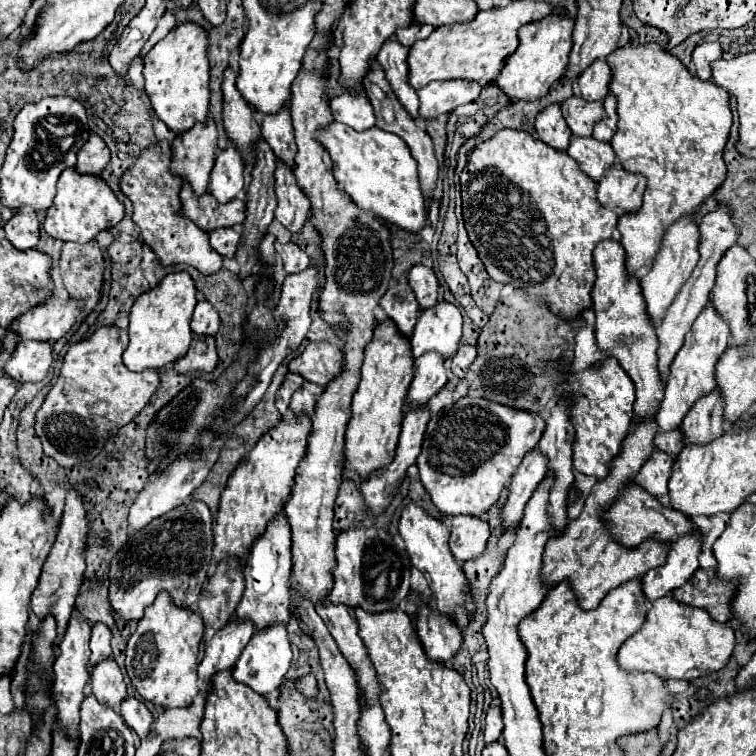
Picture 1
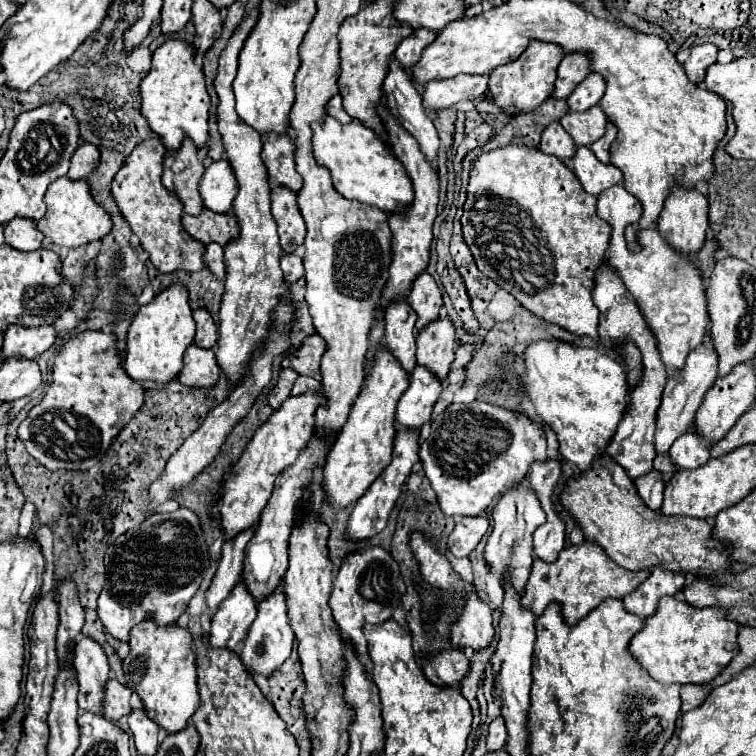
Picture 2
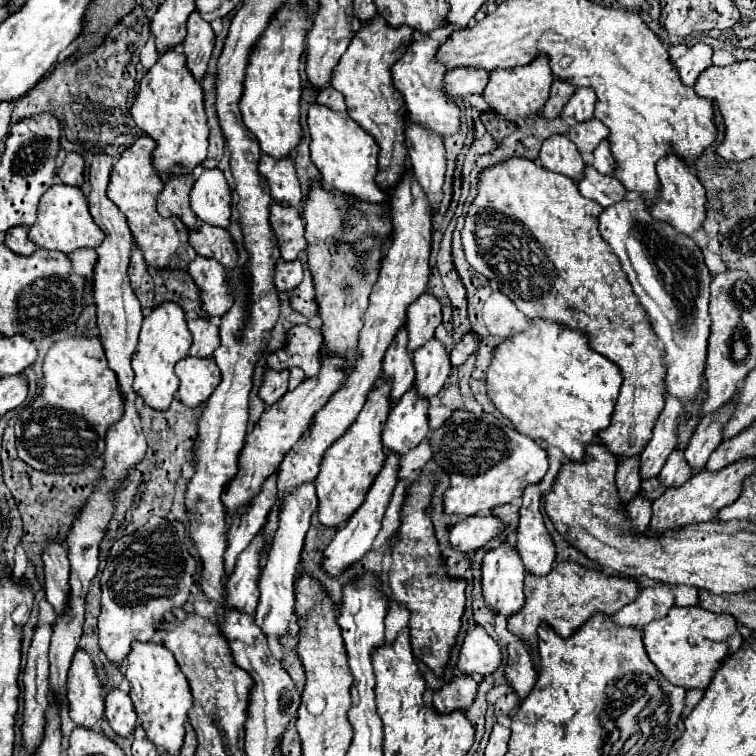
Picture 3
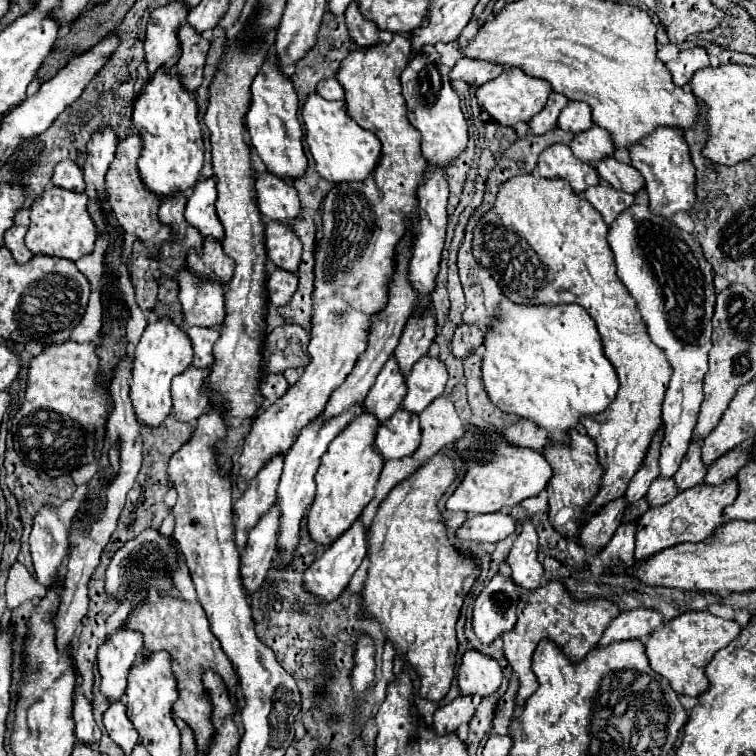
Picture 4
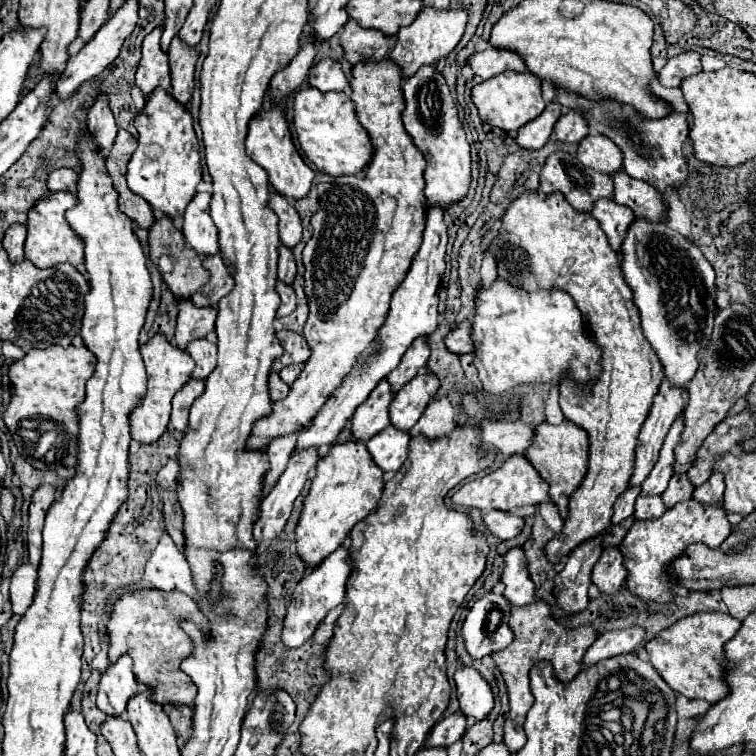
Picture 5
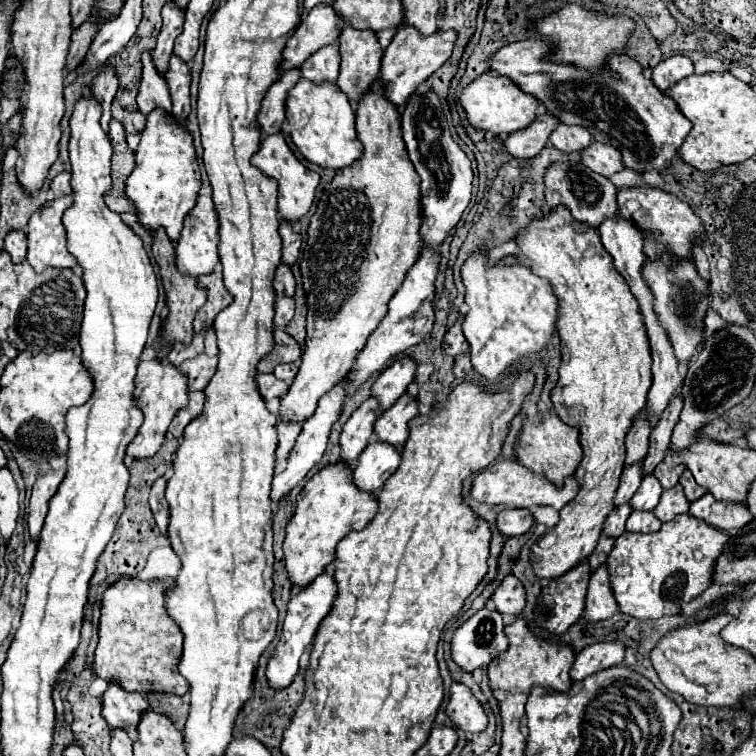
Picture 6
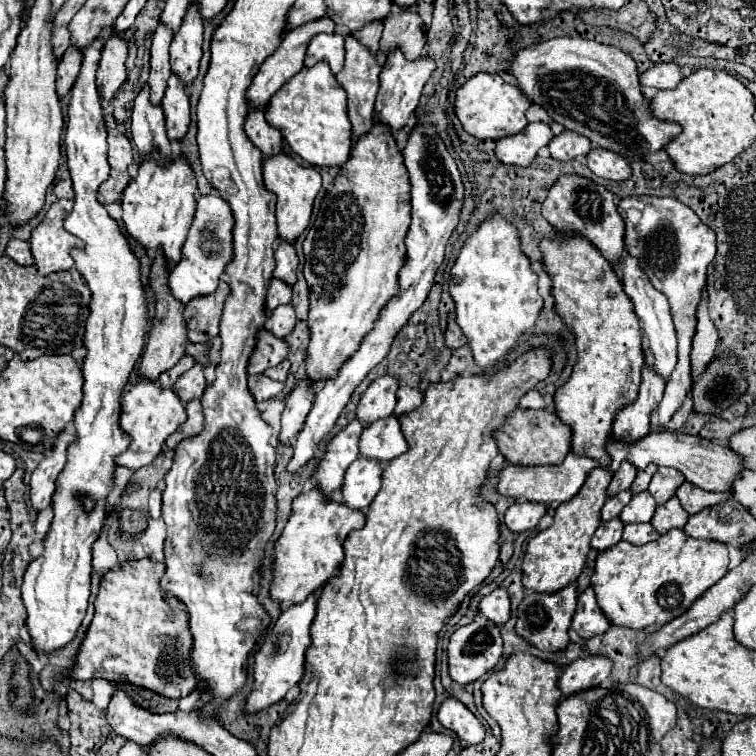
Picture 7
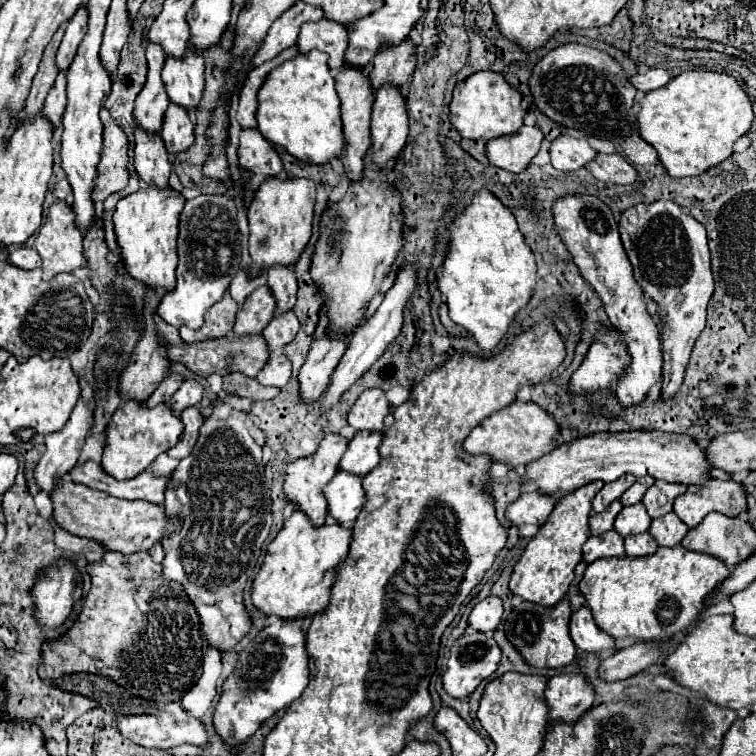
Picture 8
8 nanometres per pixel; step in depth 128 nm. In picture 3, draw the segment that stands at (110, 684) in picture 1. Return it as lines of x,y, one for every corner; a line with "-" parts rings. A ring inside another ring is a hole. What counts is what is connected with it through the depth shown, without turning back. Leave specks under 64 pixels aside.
112,690
108,692
106,696
106,710
104,710
104,716
106,720
110,722
112,730
122,736
122,738
130,738
136,724
138,724
138,718
136,718
136,712
134,712
134,706
132,706
132,700
126,692
122,690

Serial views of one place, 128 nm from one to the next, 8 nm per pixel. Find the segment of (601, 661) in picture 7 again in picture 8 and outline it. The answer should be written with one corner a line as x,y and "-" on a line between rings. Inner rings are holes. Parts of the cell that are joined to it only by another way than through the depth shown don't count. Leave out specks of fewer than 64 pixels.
560,674
548,680
544,690
548,706
548,726
554,722
576,722
588,708
594,706
594,690
584,674

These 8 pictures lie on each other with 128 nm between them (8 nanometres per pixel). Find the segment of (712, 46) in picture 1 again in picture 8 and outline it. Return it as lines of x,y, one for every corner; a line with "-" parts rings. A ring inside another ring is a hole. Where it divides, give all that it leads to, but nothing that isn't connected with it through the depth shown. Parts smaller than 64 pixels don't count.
650,68
642,74
636,74
630,78
630,84
636,88
636,90
642,90
642,92
650,92
650,90
656,90
656,88
662,88
666,86
670,80
670,72
664,70
664,68

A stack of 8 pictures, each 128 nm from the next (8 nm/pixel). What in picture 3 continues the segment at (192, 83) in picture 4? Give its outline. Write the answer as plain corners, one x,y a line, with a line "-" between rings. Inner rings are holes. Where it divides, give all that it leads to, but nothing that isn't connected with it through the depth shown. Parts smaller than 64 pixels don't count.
192,12
188,18
186,26
188,34
184,40
184,56
186,56
186,66
192,72
192,76
200,82
206,74
208,60
214,48
214,32
206,20
198,16
198,12

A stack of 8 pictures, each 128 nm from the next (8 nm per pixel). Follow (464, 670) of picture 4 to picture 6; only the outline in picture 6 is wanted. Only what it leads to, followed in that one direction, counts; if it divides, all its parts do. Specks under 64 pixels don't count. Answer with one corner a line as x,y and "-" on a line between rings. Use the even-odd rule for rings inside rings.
452,684
450,686
450,700
446,706
446,714
452,720
452,724
464,732
478,734
488,726
488,718
484,714
482,704
472,696
470,688
464,684

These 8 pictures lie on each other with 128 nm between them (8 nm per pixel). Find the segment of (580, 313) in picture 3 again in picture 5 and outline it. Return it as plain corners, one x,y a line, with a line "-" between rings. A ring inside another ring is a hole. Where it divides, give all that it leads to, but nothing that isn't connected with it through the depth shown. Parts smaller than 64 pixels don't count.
526,192
518,200
514,200
514,204
504,214
498,236
496,236
496,240
492,240
488,250
496,256
498,276
510,280
514,286
520,286
526,290
562,288
564,292
568,292
574,298
576,308
582,312
584,320
586,320
588,334
602,350
602,356
600,356
602,370
594,384
580,386
580,384
566,382
566,378
560,380
562,382
560,384
560,410
564,412
564,416
570,422
574,422
576,426
580,426
588,432
590,462
588,462
588,472
586,472
582,484
570,496
568,516
564,520
562,532
558,536
554,536
552,540
548,540
548,544
544,546
544,554
546,554
548,562
552,562
552,564
558,564
562,558
566,558
572,552
568,556
564,570
558,572
558,576
554,578
552,594
556,596
556,604
566,614
578,614
578,612
586,610
586,606
588,606
590,574
592,574
596,560
602,554
602,546
600,546
602,534
606,534
606,530
610,526
612,506
614,506
616,498
628,488
630,472
634,470
636,438
650,412
650,404
654,400
654,392
658,392
658,384
662,382
664,368
662,368
658,356
654,354
654,348
650,348
650,342
642,334
640,312
638,312
636,304
632,302
632,290
620,272
620,256
610,248
606,234
602,232
602,228
598,228
598,222
592,216
582,216
582,212
574,212
574,208
570,208
570,204
566,204
566,200
562,200
562,196
558,196
558,194
544,198
542,192

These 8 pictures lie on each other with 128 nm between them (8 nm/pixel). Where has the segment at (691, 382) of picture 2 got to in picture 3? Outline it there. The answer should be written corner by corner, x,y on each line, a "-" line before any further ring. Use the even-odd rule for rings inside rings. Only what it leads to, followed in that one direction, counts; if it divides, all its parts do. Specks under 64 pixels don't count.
666,394
666,406
654,426
654,436
646,444
640,456
640,478
642,480
658,476
666,458
674,450
674,420
678,418
678,414
682,414
682,404
678,404
678,400

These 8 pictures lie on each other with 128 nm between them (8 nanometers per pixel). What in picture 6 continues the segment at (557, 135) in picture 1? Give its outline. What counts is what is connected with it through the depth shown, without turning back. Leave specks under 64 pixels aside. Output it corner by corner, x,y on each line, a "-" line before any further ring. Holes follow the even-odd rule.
562,162
562,164
554,164
548,168
546,176
546,206
548,208
556,208
556,206
566,206
570,210
570,214
574,216
574,220
598,230
598,226
608,220
608,218
616,218
616,186
604,178
598,176
596,172
592,172
590,168
586,168
584,164
574,164
574,162

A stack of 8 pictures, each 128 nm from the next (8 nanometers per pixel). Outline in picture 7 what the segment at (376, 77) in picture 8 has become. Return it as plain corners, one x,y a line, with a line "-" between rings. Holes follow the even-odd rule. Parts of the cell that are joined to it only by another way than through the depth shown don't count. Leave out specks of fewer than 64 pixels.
392,8
384,20
380,50
384,54
400,50
406,60
418,60
422,56
424,44
426,36
416,10
408,8
406,12
398,12
398,8

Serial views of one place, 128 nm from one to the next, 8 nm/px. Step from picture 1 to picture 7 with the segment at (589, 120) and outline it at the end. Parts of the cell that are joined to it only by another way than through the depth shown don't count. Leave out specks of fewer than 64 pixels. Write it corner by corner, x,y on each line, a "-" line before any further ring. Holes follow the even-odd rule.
592,148
590,154
586,156
586,164
596,176
606,178
606,180
622,182
622,180
628,180
632,176
630,164
620,154
612,152
612,150

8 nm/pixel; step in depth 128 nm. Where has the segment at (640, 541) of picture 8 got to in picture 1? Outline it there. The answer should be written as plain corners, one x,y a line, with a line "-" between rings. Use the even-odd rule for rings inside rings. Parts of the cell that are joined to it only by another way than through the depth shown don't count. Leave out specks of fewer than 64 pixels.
712,390
704,396
704,400
698,400
694,408
686,414
686,420
680,426
682,430
682,442
688,444
710,444
714,438
722,436
724,432
724,420
722,420
722,398
718,390

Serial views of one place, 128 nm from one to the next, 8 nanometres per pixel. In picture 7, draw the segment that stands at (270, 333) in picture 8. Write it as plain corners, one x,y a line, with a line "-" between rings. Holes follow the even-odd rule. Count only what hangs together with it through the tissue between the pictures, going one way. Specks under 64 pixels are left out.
284,304
278,306
274,312
270,312
270,316
264,322
264,328
268,332
272,332
276,338
286,338
296,326
296,314
292,304

